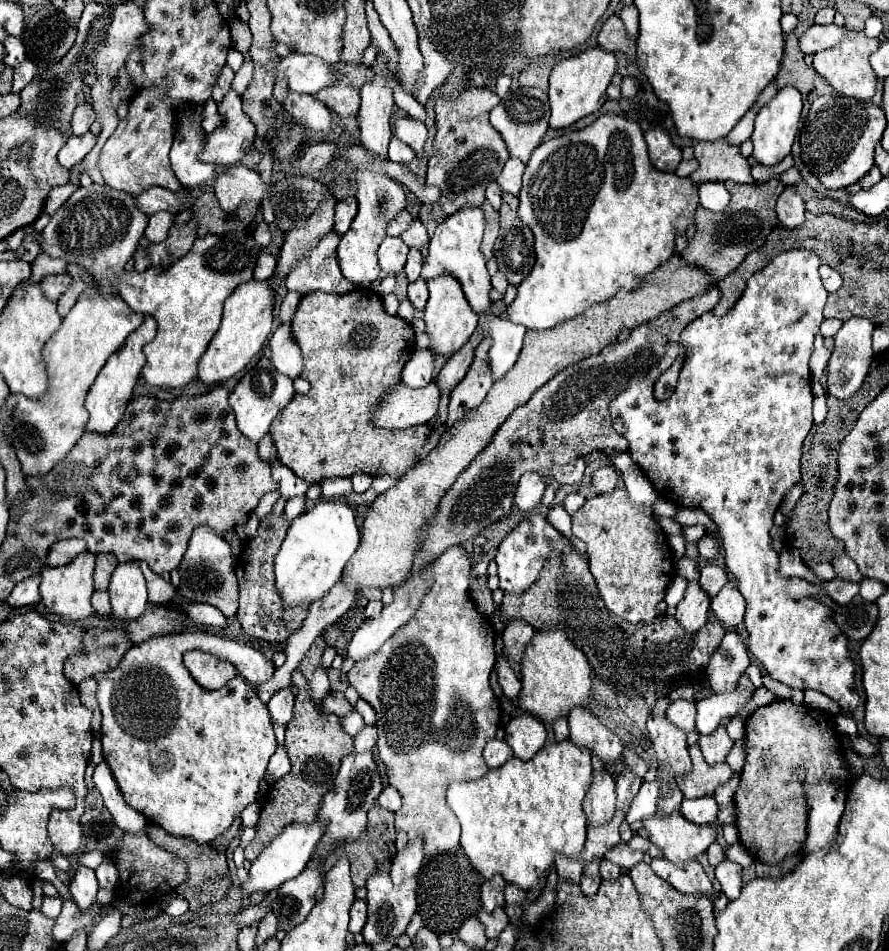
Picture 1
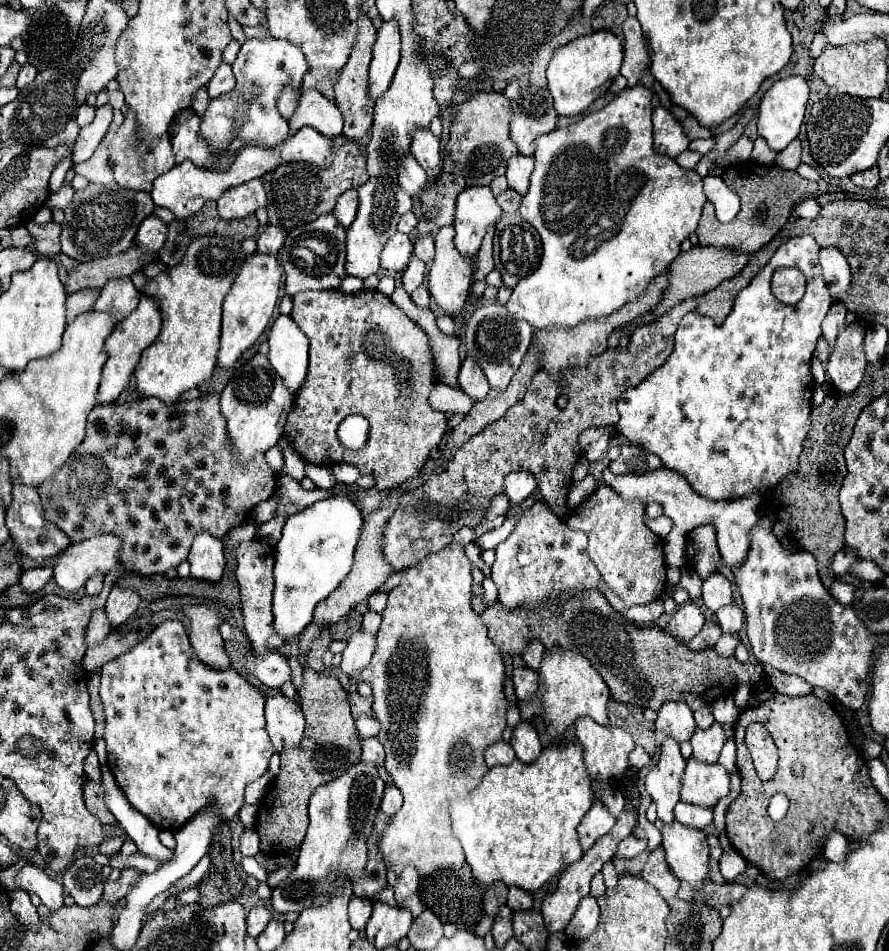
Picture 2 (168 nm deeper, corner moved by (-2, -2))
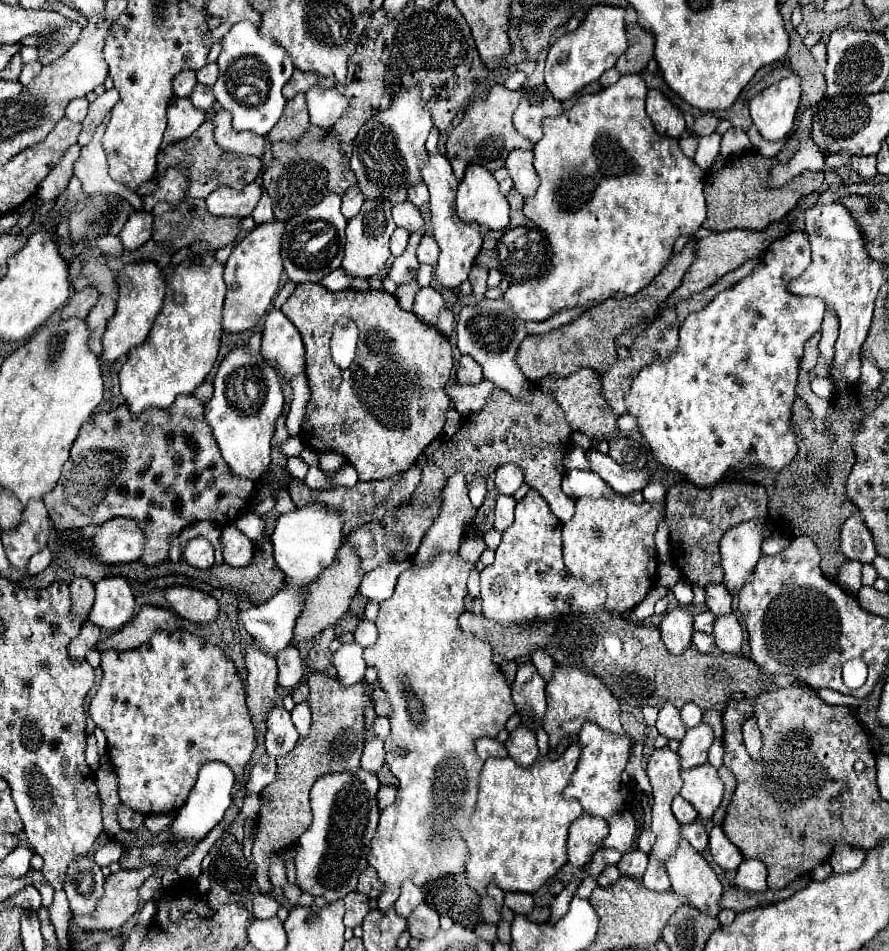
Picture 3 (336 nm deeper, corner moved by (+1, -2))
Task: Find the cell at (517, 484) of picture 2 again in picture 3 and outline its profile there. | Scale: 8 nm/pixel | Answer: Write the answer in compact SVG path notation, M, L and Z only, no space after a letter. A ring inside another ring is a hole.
M503 465L495 471L495 487L503 495L515 495L515 491L523 485L523 471L517 465Z

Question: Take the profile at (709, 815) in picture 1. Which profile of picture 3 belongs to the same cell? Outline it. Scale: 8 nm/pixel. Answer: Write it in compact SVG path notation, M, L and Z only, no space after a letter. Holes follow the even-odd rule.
M675 797L673 799L673 815L679 823L693 823L697 819L697 811L693 809L693 805L689 805L683 797Z

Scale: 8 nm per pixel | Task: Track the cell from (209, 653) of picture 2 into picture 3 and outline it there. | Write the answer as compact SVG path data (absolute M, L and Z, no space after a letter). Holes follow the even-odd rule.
M185 585L165 587L165 599L169 601L171 609L179 617L189 619L193 623L213 621L217 617L217 611L219 611L215 597L211 597L199 589L185 587Z

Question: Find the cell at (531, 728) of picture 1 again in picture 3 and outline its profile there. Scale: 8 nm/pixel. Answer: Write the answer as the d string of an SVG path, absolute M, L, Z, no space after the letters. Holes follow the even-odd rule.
M519 725L511 735L509 739L505 741L505 747L509 751L509 757L515 759L519 765L533 765L537 755L539 755L539 749L537 749L537 739L535 739L535 733L529 731L527 727Z

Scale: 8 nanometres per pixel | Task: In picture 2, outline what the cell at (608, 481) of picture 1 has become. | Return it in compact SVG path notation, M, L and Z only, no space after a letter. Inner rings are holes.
M622 445L620 449L620 457L610 463L610 471L614 475L644 475L648 471L662 469L662 461L656 459L656 455L646 453L636 445Z

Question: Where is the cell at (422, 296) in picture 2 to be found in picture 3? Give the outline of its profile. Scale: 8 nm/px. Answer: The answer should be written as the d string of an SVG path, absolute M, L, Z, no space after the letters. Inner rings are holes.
M423 287L417 291L413 313L417 315L419 321L435 327L439 321L439 313L443 309L445 309L445 301L439 291L435 291L433 287Z

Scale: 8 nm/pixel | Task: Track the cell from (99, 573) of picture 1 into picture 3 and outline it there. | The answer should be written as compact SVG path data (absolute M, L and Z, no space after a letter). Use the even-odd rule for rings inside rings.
M75 577L69 585L69 591L71 591L71 611L75 617L81 617L81 621L87 621L87 613L91 611L93 607L93 597L95 597L95 591L93 591L93 583L85 577Z

